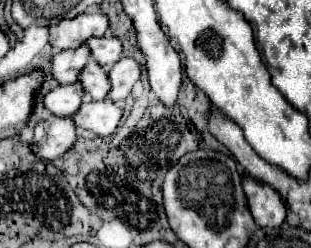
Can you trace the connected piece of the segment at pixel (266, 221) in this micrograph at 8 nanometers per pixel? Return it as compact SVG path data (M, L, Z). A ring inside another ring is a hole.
M246 176L242 180L242 188L248 198L250 212L260 228L280 228L284 224L286 208L280 194L272 186Z

